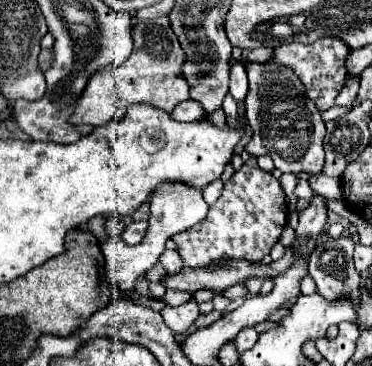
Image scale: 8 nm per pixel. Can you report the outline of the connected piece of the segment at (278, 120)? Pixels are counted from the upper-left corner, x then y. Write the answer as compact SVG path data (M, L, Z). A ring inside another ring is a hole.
M248 63L246 71L250 79L250 91L246 97L246 121L254 127L254 137L246 145L246 151L254 157L270 155L274 165L278 163L282 173L284 169L300 169L310 175L320 175L324 167L322 139L326 127L318 119L320 111L316 109L316 105L308 101L300 79L292 75L290 69L284 69L280 65ZM274 153L280 153L280 157L276 157Z

